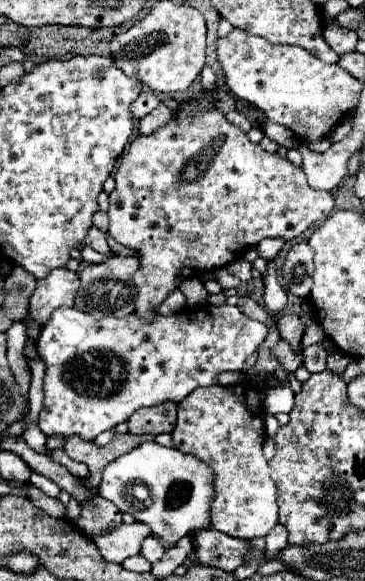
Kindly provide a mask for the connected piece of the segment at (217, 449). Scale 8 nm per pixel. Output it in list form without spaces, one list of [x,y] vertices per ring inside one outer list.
[[[243,380],[235,386],[209,386],[195,388],[185,400],[177,406],[177,424],[171,432],[175,448],[185,454],[193,454],[195,458],[209,464],[215,472],[215,500],[211,506],[211,526],[227,536],[249,540],[257,536],[267,536],[277,524],[277,492],[275,482],[271,480],[271,468],[263,458],[263,442],[265,442],[265,408],[259,386],[253,380]]]

